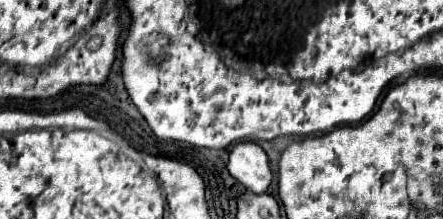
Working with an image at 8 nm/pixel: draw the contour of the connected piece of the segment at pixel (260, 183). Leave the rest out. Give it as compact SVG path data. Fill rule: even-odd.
M250 141L236 143L232 147L228 159L228 171L250 193L266 193L268 185L272 183L268 155L260 145Z

